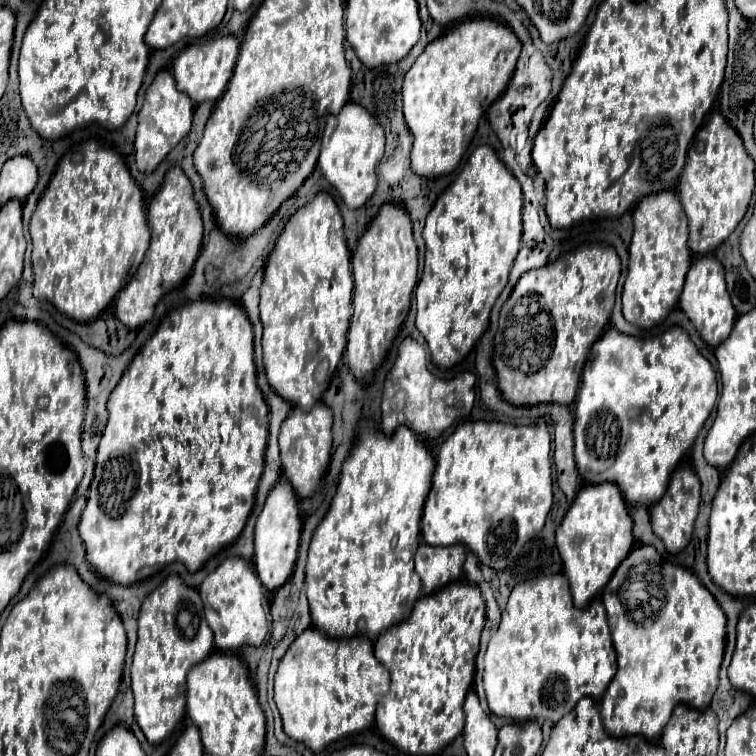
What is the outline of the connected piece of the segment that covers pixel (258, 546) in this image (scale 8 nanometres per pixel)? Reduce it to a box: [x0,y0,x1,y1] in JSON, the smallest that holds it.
[254,479,302,591]

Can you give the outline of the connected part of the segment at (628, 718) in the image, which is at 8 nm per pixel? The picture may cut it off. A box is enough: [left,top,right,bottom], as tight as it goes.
[600,545,726,741]

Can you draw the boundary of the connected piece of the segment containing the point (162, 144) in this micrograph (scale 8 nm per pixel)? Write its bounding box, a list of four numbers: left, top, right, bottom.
[134,69,194,173]

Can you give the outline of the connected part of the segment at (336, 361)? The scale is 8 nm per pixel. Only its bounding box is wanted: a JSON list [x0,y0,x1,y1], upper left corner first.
[260,193,354,411]

